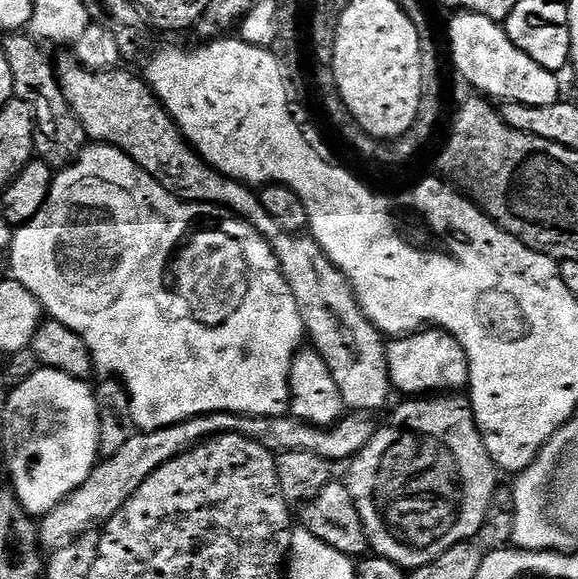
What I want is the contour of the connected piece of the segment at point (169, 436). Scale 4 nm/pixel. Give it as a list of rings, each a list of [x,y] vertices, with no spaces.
[[[351,412],[339,419],[333,426],[308,426],[306,422],[290,416],[281,418],[248,418],[241,414],[202,414],[160,430],[135,432],[125,440],[113,456],[103,458],[95,470],[71,495],[57,508],[42,515],[39,527],[39,545],[44,551],[60,550],[82,534],[94,531],[108,522],[114,514],[149,480],[157,468],[169,464],[177,456],[189,452],[195,446],[202,446],[208,438],[217,438],[220,434],[244,434],[257,444],[272,452],[292,450],[293,452],[313,452],[326,458],[332,464],[346,463],[363,451],[377,429],[370,417],[359,412]]]

